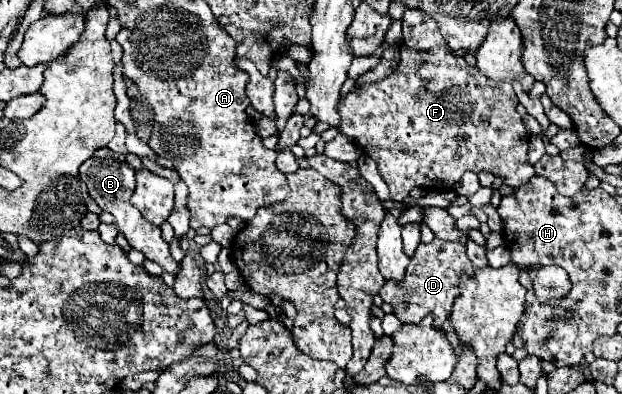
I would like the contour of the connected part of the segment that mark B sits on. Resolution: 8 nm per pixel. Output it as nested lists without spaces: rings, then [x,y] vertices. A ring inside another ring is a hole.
[[[116,153],[114,163],[94,165],[94,163],[88,161],[88,163],[84,163],[80,167],[80,177],[88,185],[90,197],[102,207],[102,211],[108,211],[108,213],[114,215],[116,225],[118,225],[120,233],[126,237],[126,241],[130,243],[130,247],[140,251],[146,259],[156,261],[164,271],[178,273],[178,263],[172,259],[172,255],[168,251],[168,243],[160,237],[160,227],[156,227],[150,221],[146,221],[142,217],[142,213],[134,205],[130,205],[130,195],[132,195],[134,185],[136,185],[136,177],[134,175],[136,175],[134,169],[126,163],[126,155],[122,155],[122,153]]]

